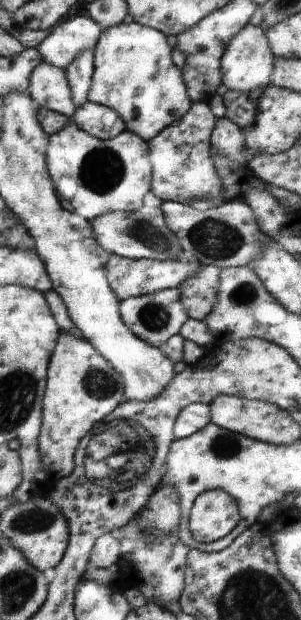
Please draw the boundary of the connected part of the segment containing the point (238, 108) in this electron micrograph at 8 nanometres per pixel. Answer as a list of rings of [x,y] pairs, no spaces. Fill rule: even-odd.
[[[262,87],[252,91],[252,93],[242,93],[241,91],[229,89],[223,96],[228,111],[226,117],[233,120],[241,129],[248,129],[256,119],[258,99],[260,99],[262,91]]]

